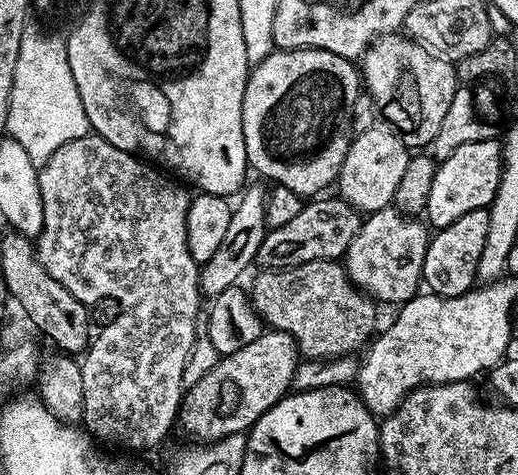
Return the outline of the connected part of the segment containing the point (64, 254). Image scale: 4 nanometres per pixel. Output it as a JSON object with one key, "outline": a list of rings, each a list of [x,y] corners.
{"outline":[[[96,133],[84,135],[75,141],[68,142],[57,150],[47,162],[40,164],[37,172],[39,181],[39,193],[43,199],[43,227],[41,234],[35,240],[37,259],[47,269],[47,273],[67,293],[71,293],[81,303],[92,305],[100,298],[113,298],[118,301],[119,315],[109,325],[100,328],[90,340],[86,348],[82,365],[77,364],[76,358],[64,353],[52,353],[45,355],[41,360],[41,366],[37,368],[35,380],[36,394],[41,404],[50,411],[53,416],[64,423],[80,424],[83,418],[84,428],[100,442],[107,441],[129,449],[149,449],[159,444],[176,424],[180,414],[180,405],[183,398],[182,375],[186,361],[194,346],[196,339],[195,317],[201,308],[200,294],[200,268],[199,264],[191,257],[189,246],[186,241],[186,213],[189,208],[190,194],[180,182],[159,170],[156,166],[145,162],[142,158],[126,153],[125,150],[117,149],[106,139]]]}

